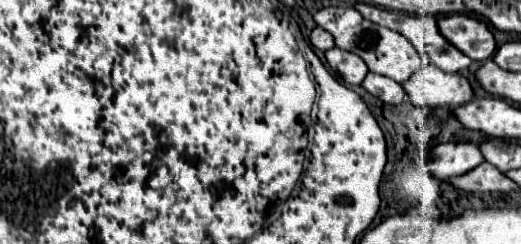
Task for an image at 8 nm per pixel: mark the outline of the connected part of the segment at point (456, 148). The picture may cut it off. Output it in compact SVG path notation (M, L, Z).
M461 141L461 143L437 143L429 151L429 169L433 177L439 181L445 181L447 177L463 175L477 165L481 165L485 159L475 143Z

